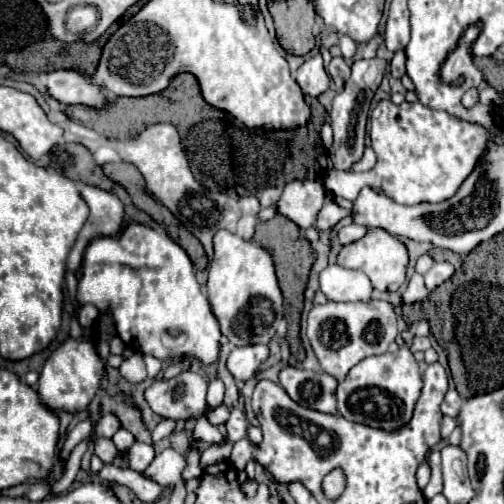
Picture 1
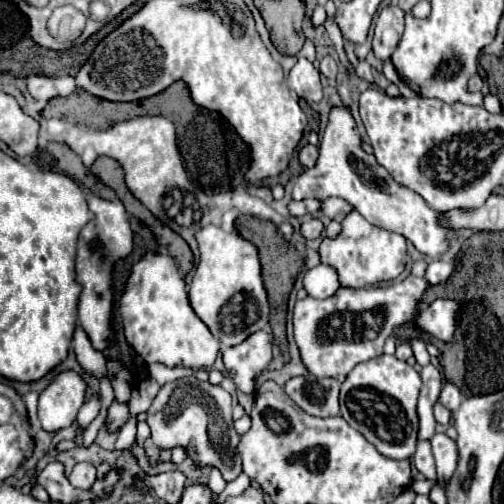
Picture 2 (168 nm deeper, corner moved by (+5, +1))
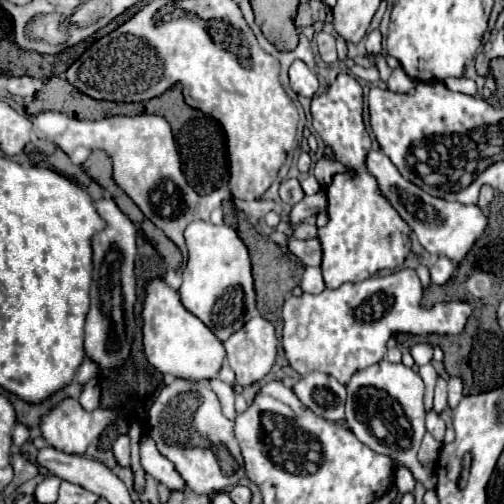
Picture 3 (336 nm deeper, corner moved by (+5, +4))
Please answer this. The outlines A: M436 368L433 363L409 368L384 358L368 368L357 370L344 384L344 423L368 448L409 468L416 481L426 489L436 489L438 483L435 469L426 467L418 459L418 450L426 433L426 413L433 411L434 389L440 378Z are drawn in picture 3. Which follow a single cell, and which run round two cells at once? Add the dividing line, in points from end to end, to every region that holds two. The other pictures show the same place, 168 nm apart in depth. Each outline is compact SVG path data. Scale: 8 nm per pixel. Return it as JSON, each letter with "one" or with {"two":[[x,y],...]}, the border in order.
{"A":{"two":[[417,368],[417,373],[423,382],[423,409],[426,412]]}}

